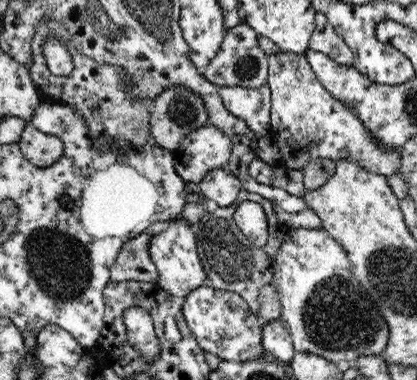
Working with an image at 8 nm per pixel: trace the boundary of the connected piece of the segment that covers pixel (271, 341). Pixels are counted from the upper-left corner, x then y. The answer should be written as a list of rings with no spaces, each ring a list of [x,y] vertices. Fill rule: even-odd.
[[[280,319],[262,323],[261,332],[263,349],[270,351],[280,361],[290,363],[296,351],[290,332]]]

